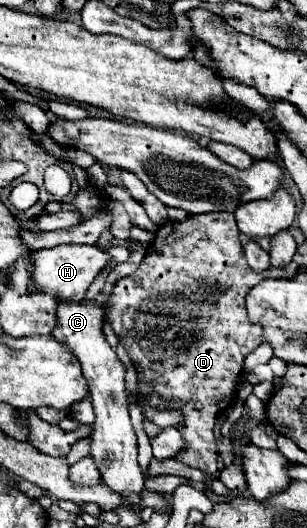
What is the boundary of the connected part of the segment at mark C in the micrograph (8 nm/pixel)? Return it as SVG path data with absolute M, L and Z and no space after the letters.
M113 239L111 246L125 246L133 248L130 260L124 264L118 264L116 268L110 270L104 288L92 298L92 300L84 300L84 302L68 302L68 300L60 300L58 302L58 310L56 310L56 328L52 332L52 336L64 344L68 344L74 352L76 358L82 364L82 372L84 378L90 386L92 392L92 404L94 404L94 414L96 414L96 422L92 424L94 432L92 432L92 444L90 444L90 458L96 462L100 476L102 476L102 484L106 484L110 490L114 492L140 492L144 486L144 476L142 470L136 462L136 454L138 454L138 444L136 444L136 434L128 416L128 408L126 408L126 394L124 394L124 374L126 374L126 366L118 360L116 352L108 346L108 342L104 340L102 334L102 324L104 324L104 304L108 302L108 296L116 284L116 280L136 272L136 268L140 266L142 258L146 254L146 247L138 241L131 242L128 239Z

